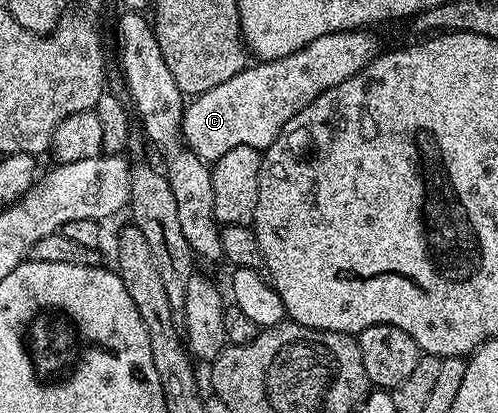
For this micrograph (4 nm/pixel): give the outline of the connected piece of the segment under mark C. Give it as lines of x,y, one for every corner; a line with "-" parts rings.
365,29
327,33
311,41
294,55
257,61
254,62
254,67
253,64
246,65
242,71
235,73
235,77
231,77
231,81
223,81
223,85
215,85
215,89
207,89
207,93
190,98
185,116
181,119
181,138
185,140
185,146
206,161
215,161
223,157
223,153
239,145
258,149
270,147
275,137
279,137
283,125
287,125
287,121
291,121
295,113
307,109
307,105
311,105
315,97
327,93
327,89
335,89
335,85
347,81
347,77
359,73
377,58
377,39
369,33

